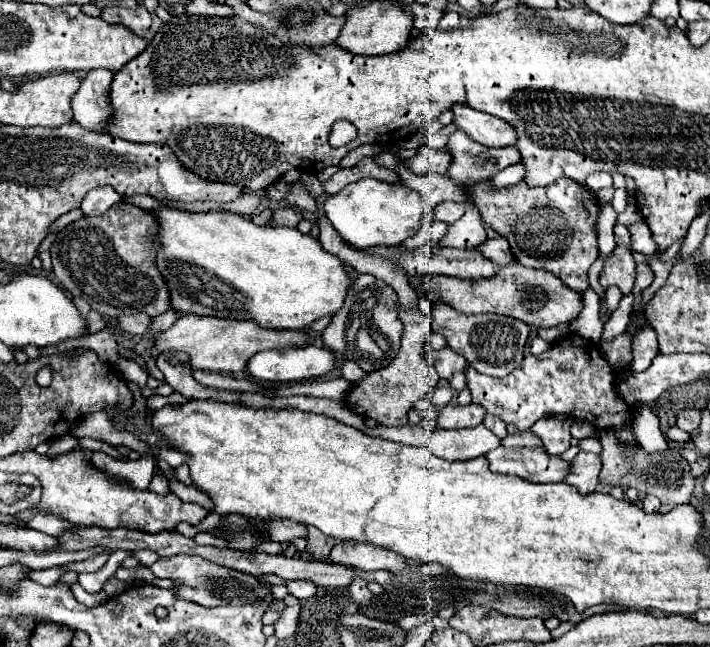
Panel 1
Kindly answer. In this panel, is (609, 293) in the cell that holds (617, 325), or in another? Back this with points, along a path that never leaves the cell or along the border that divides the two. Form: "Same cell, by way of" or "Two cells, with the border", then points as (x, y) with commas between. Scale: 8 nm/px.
Two cells, with the border (610, 317), (619, 308), (620, 302), (623, 300), (623, 297), (625, 295)

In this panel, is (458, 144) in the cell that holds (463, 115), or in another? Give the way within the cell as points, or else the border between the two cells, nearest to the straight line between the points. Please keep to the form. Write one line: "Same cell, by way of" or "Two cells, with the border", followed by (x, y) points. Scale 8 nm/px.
Two cells, with the border (459, 129), (464, 130), (478, 144), (483, 144), (490, 148), (517, 145)

